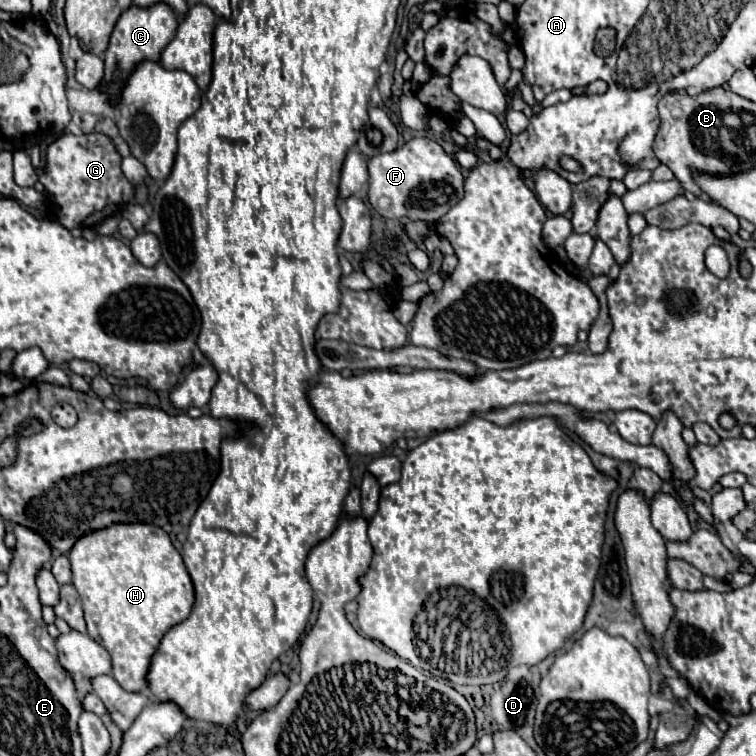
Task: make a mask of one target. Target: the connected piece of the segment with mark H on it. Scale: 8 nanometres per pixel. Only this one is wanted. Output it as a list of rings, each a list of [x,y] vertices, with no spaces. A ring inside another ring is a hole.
[[[117,523],[107,529],[93,531],[81,537],[73,545],[69,561],[73,569],[73,587],[77,589],[83,601],[87,633],[91,639],[95,639],[109,651],[113,659],[113,671],[111,671],[113,677],[125,691],[133,693],[149,691],[147,671],[151,665],[151,657],[159,647],[161,637],[173,625],[185,621],[195,603],[193,583],[179,551],[173,547],[169,535],[161,527],[147,523],[133,523],[133,525]]]

